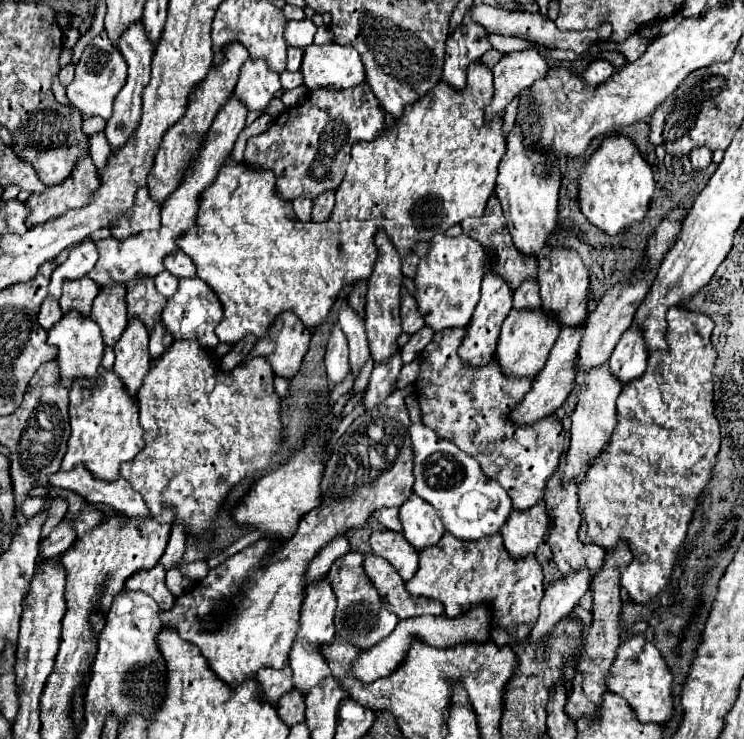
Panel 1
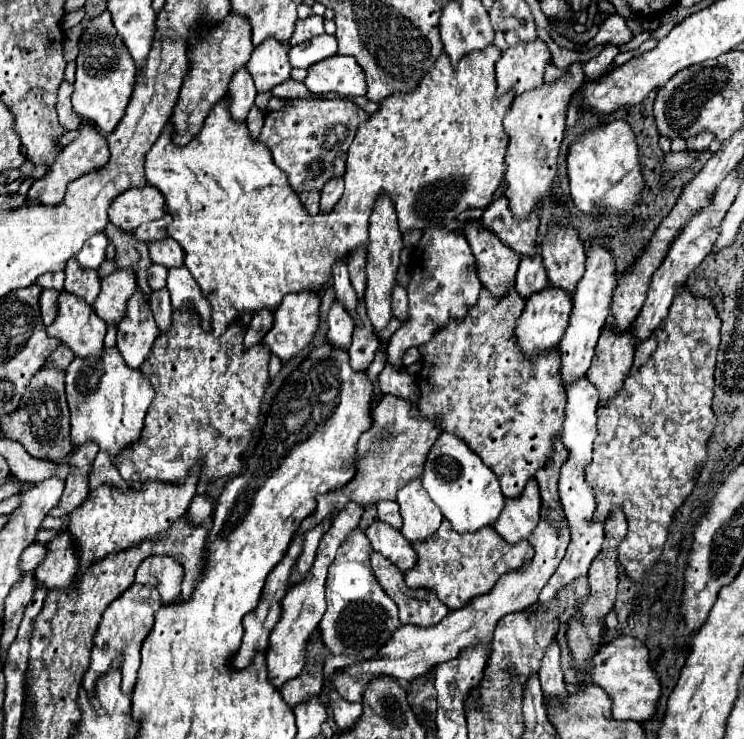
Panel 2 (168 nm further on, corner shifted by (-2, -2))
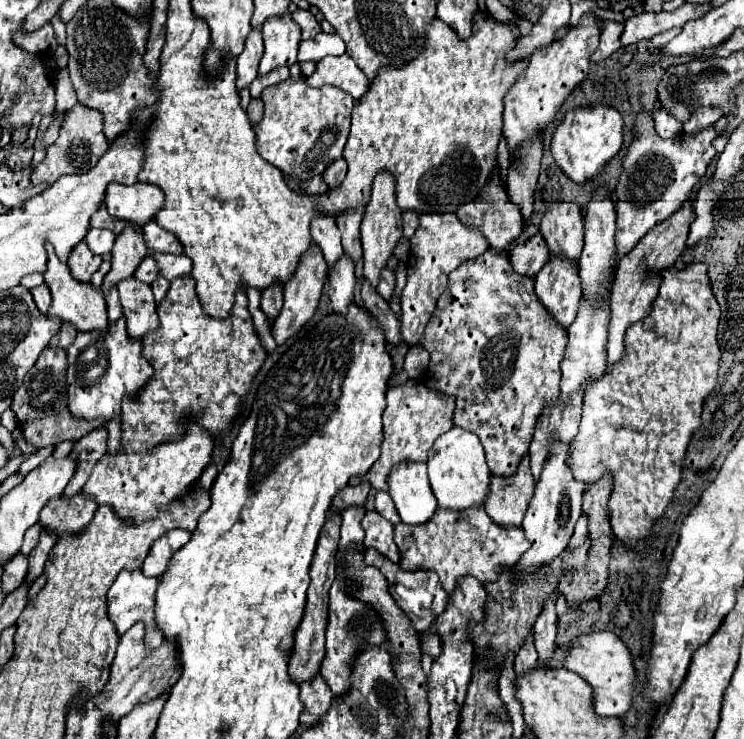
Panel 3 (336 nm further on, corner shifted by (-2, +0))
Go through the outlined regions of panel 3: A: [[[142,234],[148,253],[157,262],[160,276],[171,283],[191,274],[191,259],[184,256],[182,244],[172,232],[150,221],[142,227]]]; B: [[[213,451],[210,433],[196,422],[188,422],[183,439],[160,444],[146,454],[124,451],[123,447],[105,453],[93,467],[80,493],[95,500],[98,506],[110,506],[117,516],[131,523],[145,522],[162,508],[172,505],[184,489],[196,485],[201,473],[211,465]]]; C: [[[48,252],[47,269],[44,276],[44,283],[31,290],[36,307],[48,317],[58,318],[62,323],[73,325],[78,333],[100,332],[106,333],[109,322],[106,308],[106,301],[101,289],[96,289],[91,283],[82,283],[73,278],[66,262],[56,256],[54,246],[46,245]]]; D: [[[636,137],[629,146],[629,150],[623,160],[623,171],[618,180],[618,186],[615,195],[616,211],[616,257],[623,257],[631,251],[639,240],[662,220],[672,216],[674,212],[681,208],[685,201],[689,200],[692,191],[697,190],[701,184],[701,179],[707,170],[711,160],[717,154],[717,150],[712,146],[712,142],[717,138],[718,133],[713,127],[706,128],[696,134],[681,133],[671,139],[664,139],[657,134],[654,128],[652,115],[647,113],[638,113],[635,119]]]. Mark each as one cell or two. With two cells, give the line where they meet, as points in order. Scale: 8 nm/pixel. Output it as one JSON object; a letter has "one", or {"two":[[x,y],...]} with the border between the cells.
{"A":{"two":[[151,254],[154,251],[175,253],[177,255],[183,254]]},"B":"one","C":{"two":[[44,283],[51,297],[50,307],[47,310],[48,314]]},"D":"one"}

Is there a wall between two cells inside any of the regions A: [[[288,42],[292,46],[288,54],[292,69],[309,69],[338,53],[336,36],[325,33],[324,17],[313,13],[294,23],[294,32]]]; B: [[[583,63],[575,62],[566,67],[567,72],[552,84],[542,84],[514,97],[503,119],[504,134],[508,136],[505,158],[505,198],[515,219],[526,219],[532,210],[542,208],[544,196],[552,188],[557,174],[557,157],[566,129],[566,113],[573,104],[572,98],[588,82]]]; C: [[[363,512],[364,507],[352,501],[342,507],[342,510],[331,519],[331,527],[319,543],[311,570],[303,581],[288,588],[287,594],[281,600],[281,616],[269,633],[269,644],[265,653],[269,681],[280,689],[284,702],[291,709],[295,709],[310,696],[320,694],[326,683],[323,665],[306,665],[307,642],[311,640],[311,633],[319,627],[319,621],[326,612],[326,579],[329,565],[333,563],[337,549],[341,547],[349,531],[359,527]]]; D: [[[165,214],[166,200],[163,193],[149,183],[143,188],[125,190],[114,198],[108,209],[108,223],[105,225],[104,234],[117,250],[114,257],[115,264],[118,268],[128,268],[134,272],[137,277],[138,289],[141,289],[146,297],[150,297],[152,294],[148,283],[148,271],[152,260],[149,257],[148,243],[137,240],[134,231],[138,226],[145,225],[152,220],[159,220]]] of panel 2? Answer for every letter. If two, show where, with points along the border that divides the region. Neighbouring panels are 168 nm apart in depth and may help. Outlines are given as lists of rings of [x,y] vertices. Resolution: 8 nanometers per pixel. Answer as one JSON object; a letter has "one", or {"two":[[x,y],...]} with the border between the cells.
{"A":{"two":[[324,33],[313,36],[292,47]]},"B":"one","C":{"two":[[306,665],[292,677],[279,688]]},"D":{"two":[[108,221],[111,221],[121,229],[133,232]]}}

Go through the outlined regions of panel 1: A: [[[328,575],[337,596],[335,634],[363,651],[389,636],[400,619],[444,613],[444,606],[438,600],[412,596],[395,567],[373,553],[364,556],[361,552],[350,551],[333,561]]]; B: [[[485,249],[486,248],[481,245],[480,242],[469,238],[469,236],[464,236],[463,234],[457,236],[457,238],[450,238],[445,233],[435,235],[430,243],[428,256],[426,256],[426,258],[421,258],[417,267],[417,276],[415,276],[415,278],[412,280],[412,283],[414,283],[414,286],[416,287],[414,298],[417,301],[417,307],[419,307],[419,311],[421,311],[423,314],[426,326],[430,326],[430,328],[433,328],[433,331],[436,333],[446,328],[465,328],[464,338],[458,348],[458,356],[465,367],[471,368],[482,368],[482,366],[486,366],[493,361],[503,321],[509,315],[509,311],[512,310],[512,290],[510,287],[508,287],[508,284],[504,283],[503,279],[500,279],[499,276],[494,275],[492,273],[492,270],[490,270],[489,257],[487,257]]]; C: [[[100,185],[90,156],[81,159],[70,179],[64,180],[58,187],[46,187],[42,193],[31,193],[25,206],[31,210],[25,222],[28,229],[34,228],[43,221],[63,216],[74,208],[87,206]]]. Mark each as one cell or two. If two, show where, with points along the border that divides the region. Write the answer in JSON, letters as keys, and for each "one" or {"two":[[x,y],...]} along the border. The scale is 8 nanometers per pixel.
{"A":{"two":[[364,556],[362,568],[366,578],[375,588],[383,607],[391,611],[399,619]]},"B":{"two":[[488,262],[485,266],[485,275],[481,281],[478,301],[465,327]]},"C":"one"}

